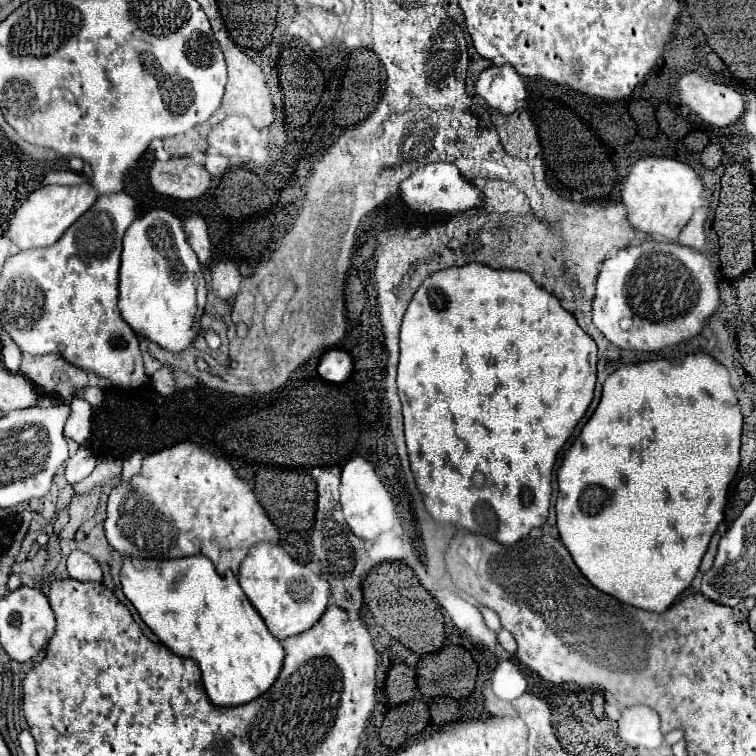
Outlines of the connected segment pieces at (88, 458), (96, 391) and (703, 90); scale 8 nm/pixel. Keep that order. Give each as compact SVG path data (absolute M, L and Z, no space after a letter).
M83 445L69 461L65 469L65 481L75 485L95 469L95 457L87 445Z
M85 387L75 393L75 397L85 399L91 407L99 407L103 403L103 391L99 387Z
M708 80L706 87L679 85L678 91L683 104L687 105L695 115L699 115L703 121L715 127L725 127L733 123L735 117L739 119L743 113L745 97L730 85L714 81L714 87L709 87Z

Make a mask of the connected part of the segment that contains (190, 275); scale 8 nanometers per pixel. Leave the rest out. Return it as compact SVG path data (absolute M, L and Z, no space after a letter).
M153 209L145 213L143 217L137 217L131 227L127 229L123 237L123 253L121 253L121 271L119 271L119 311L125 323L129 327L157 343L159 347L171 351L171 353L181 353L185 351L201 333L201 315L205 311L205 301L207 301L207 285L205 285L205 275L201 271L201 265L197 261L195 251L191 249L187 241L187 233L183 229L183 223L179 217L175 217L167 209Z

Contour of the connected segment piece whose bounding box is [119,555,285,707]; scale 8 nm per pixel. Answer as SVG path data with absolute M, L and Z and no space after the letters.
M123 555L119 573L125 597L161 643L181 657L199 661L205 691L215 705L245 705L275 683L283 665L283 645L269 633L235 575L227 583L203 555L183 559Z

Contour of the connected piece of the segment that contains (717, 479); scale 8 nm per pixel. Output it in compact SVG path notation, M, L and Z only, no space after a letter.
M691 353L685 355L681 361L677 359L657 359L637 365L623 365L615 373L609 375L609 379L603 383L603 397L591 415L591 419L581 429L577 441L565 451L563 463L557 471L557 483L559 483L559 495L555 503L557 511L557 529L561 535L563 545L571 553L575 565L579 571L603 593L629 603L633 607L641 607L647 611L665 611L673 605L679 593L683 593L693 577L699 571L699 563L707 551L709 539L715 533L717 525L723 521L723 511L727 503L727 489L733 481L737 467L739 467L739 443L741 443L741 425L743 415L737 405L737 397L729 385L729 373L727 369L717 363L707 353Z

